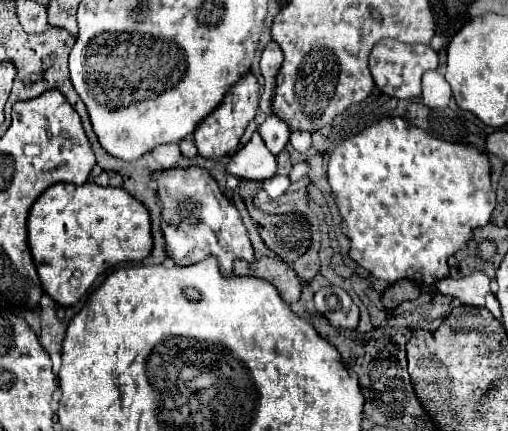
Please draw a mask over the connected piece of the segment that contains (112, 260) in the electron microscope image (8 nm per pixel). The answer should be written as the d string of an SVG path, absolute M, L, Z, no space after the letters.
M52 185L30 209L28 239L44 291L60 305L80 301L94 281L122 261L144 261L152 253L152 225L146 205L124 187Z

